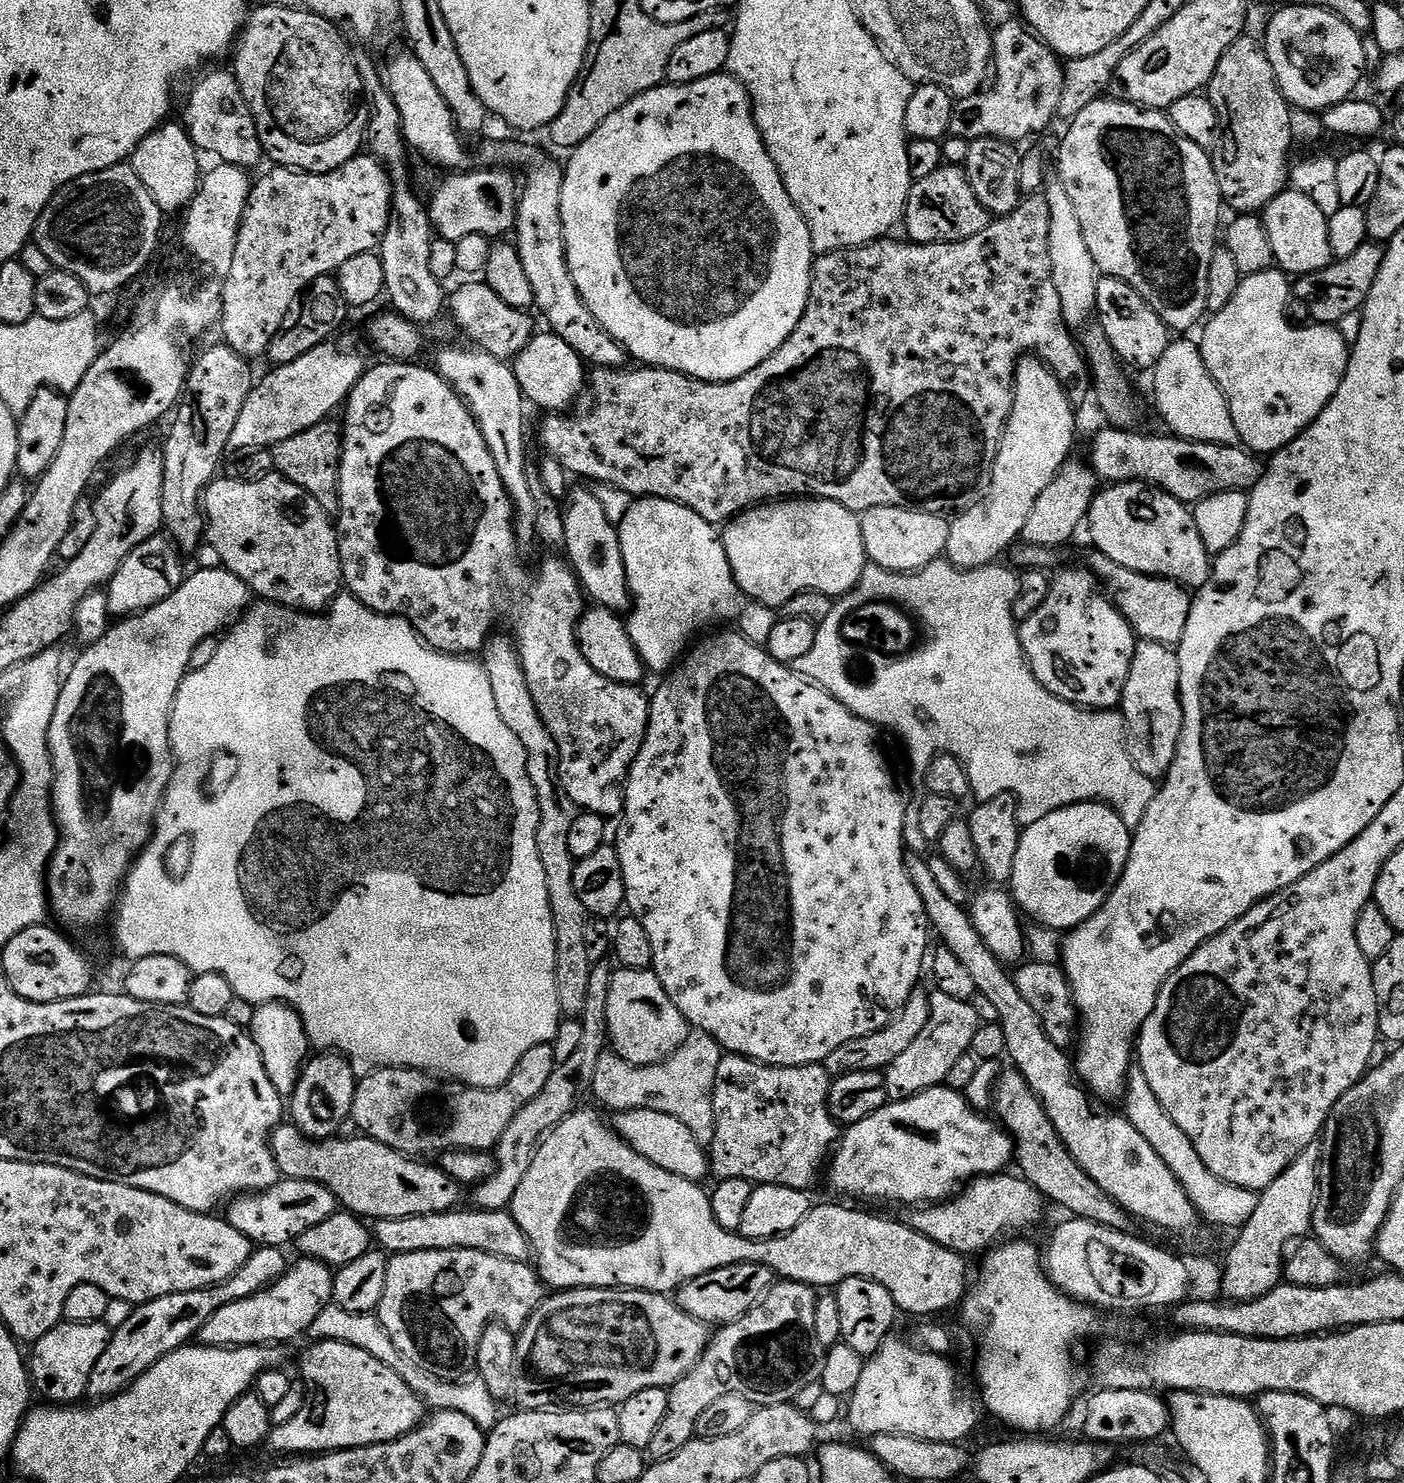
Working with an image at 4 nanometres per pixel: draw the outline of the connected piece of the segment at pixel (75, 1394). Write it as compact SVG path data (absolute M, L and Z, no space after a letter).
M61 1322L54 1330L50 1330L40 1340L31 1345L30 1380L45 1396L45 1401L56 1406L72 1406L83 1401L88 1395L90 1374L94 1374L94 1366L98 1366L98 1358L106 1350L112 1340L113 1329L101 1322L98 1324L70 1324Z

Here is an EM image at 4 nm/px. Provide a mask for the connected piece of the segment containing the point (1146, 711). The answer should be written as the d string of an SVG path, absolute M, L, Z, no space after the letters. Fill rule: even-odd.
M1141 639L1137 643L1119 711L1124 713L1128 753L1132 755L1134 766L1150 779L1163 781L1176 757L1184 725L1180 701L1180 658L1173 649L1171 652L1156 640Z

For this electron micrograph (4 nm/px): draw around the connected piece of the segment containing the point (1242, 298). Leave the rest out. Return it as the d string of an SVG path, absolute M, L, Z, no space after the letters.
M1268 266L1264 272L1245 275L1240 281L1238 290L1234 290L1234 298L1230 298L1230 302L1226 302L1224 309L1211 317L1212 321L1209 319L1203 325L1203 328L1205 327L1204 337L1198 340L1206 370L1213 376L1214 382L1221 388L1222 394L1225 395L1226 402L1229 404L1230 415L1234 420L1235 429L1240 435L1240 443L1253 454L1271 454L1297 440L1316 421L1318 414L1322 414L1322 410L1326 410L1330 398L1334 398L1334 394L1338 394L1338 386L1342 386L1342 378L1348 369L1350 344L1344 340L1336 326L1328 322L1312 322L1307 325L1309 328L1295 328L1288 321L1288 295L1292 292L1288 283L1290 283L1289 277L1272 266Z

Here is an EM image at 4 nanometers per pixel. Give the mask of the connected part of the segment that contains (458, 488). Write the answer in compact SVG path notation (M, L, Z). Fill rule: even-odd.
M416 362L384 363L388 364L376 364L373 368L371 365L365 371L342 408L344 445L340 455L340 511L335 526L336 535L340 538L343 587L370 610L380 612L383 616L401 616L403 620L409 620L428 647L449 654L479 653L493 635L492 627L495 626L496 620L508 620L509 626L512 627L510 635L526 670L526 682L530 682L530 694L534 694L534 706L538 706L538 714L542 714L542 722L546 722L560 751L560 787L576 804L577 809L593 812L605 818L619 817L624 810L624 786L628 783L628 771L631 770L634 758L646 738L649 697L643 696L639 687L602 678L602 674L598 674L598 670L594 670L594 666L590 666L590 662L582 658L582 650L576 641L576 628L580 625L580 617L586 611L586 596L567 559L544 560L537 572L528 572L527 566L520 561L522 549L516 542L512 500L498 474L498 466L494 466L494 458L486 446L486 438L482 438L482 430L476 425L472 411L464 399L431 367L419 368L419 363Z

